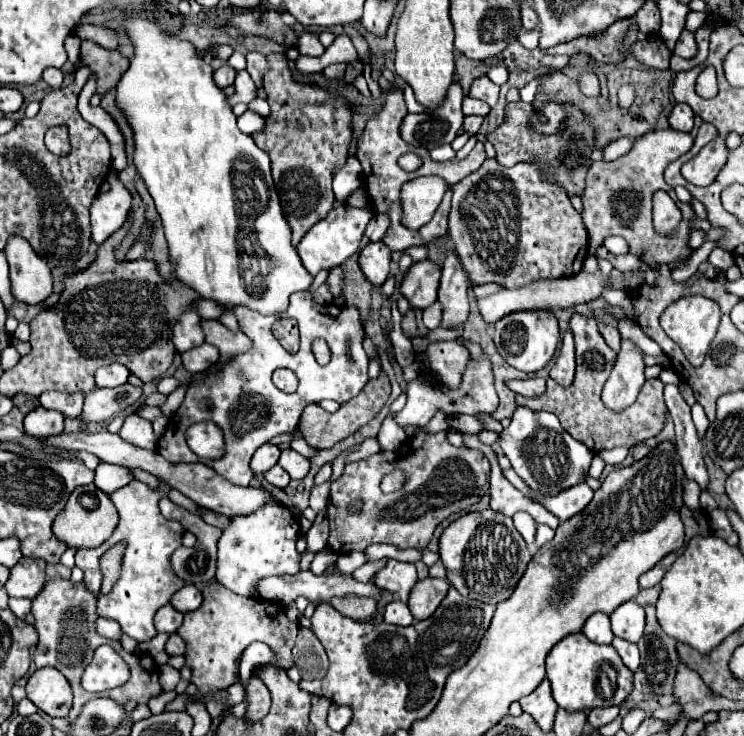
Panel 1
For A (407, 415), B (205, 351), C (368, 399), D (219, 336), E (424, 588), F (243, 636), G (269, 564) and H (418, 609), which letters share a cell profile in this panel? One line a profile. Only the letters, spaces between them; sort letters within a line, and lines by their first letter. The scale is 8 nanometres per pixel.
A
B
C
D
E H
F
G

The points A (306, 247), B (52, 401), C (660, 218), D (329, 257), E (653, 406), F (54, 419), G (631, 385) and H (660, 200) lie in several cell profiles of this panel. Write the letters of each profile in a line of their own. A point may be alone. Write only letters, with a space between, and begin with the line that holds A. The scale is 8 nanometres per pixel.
A D
B
C H
E
F
G

